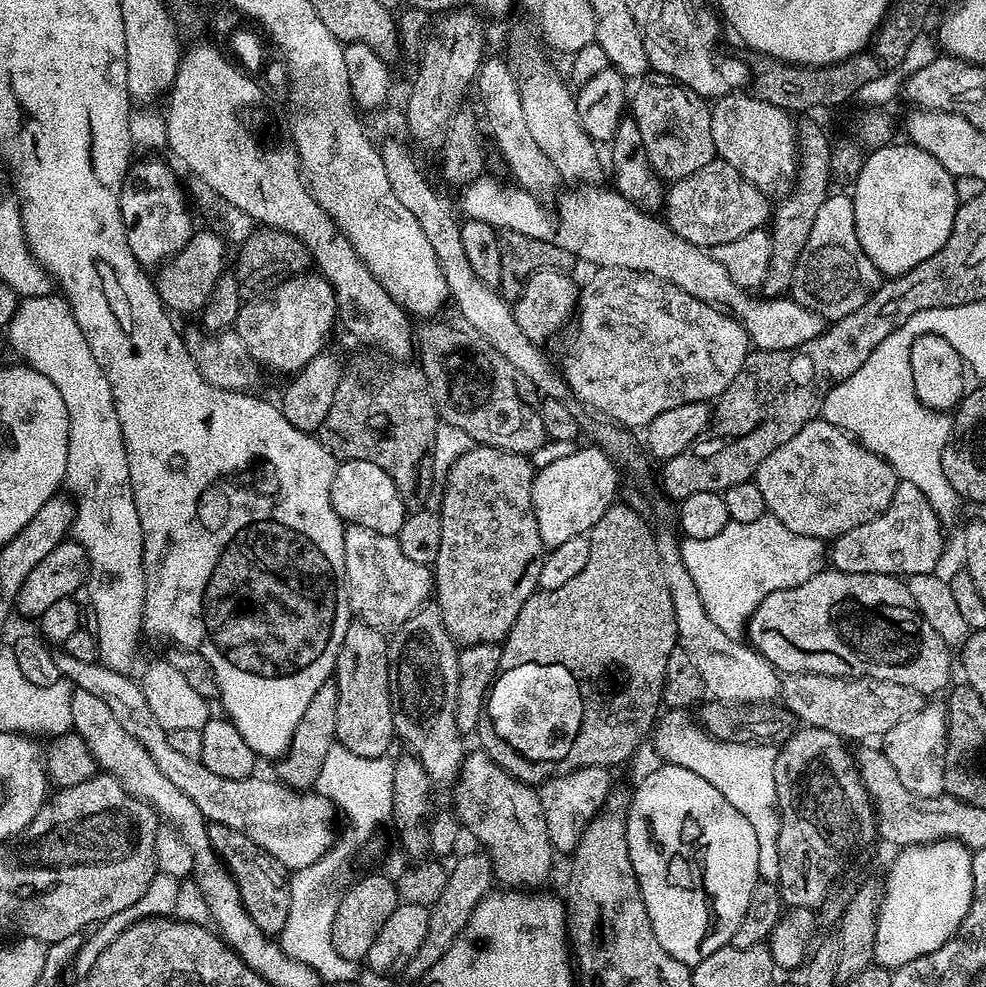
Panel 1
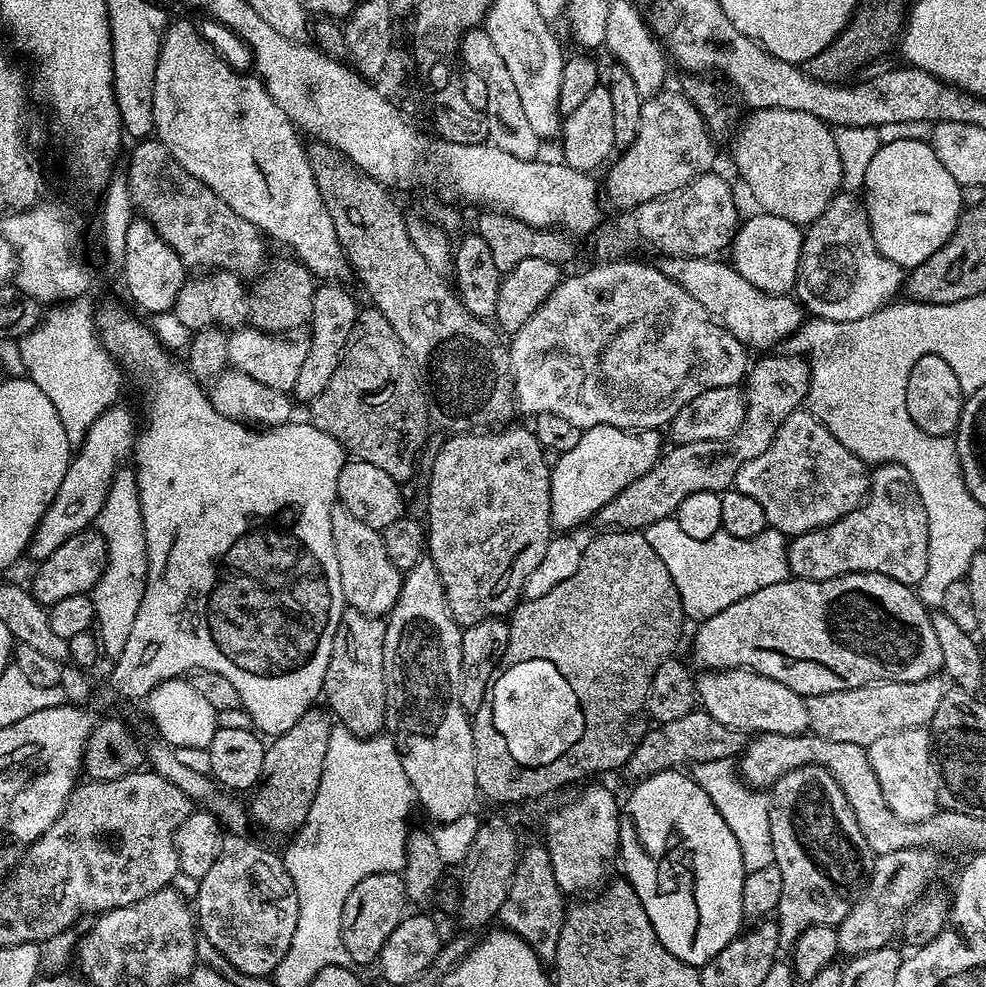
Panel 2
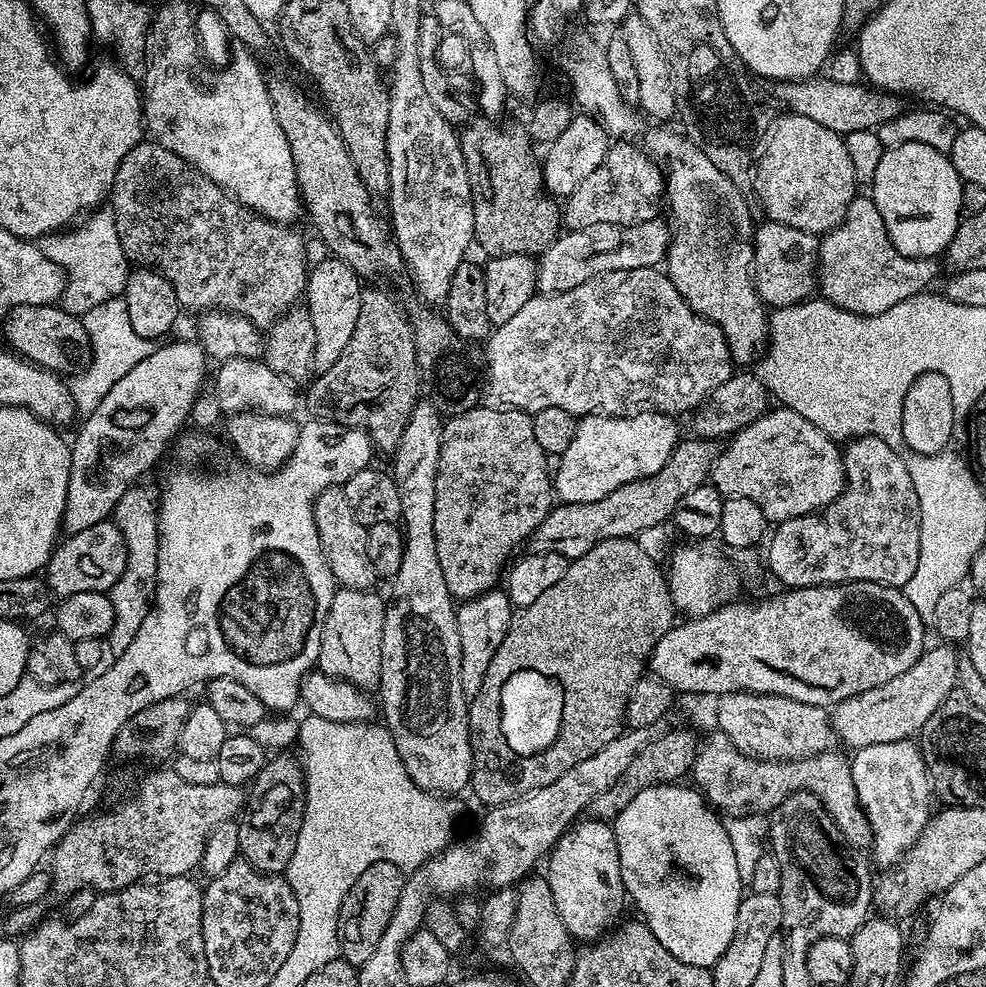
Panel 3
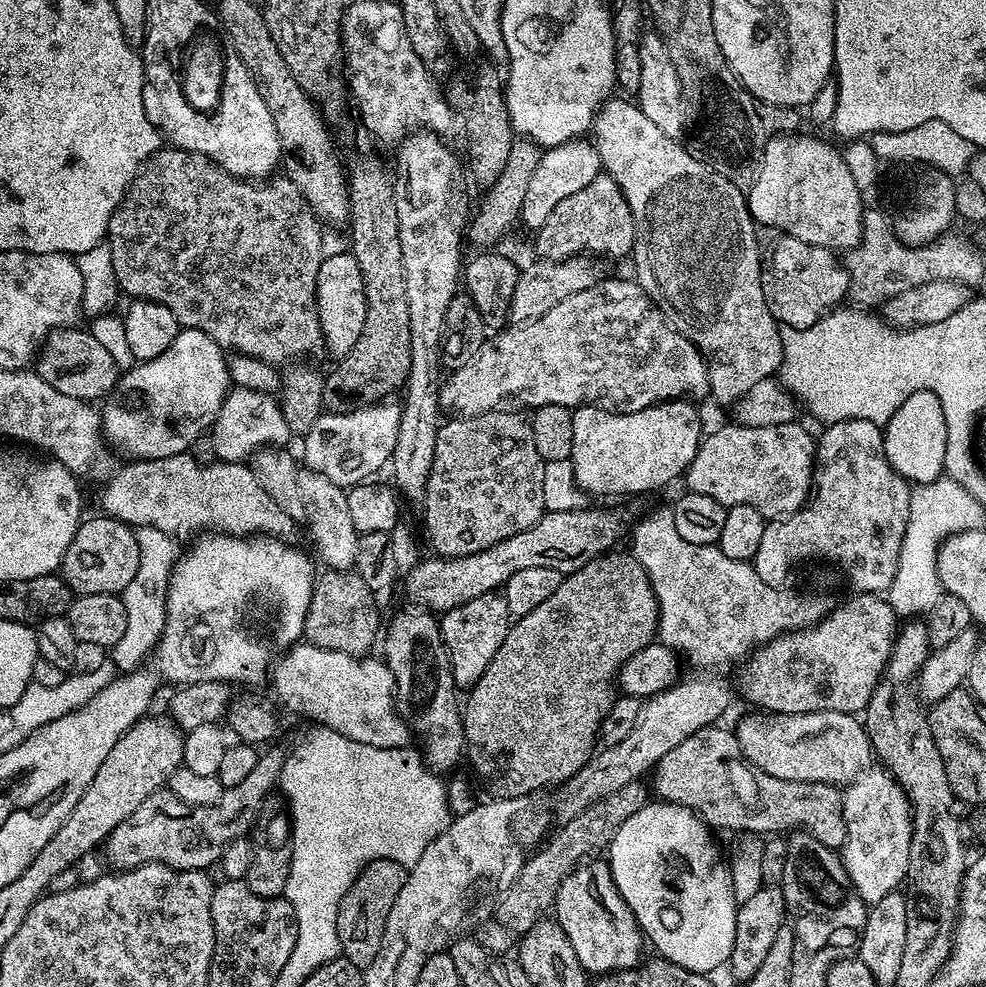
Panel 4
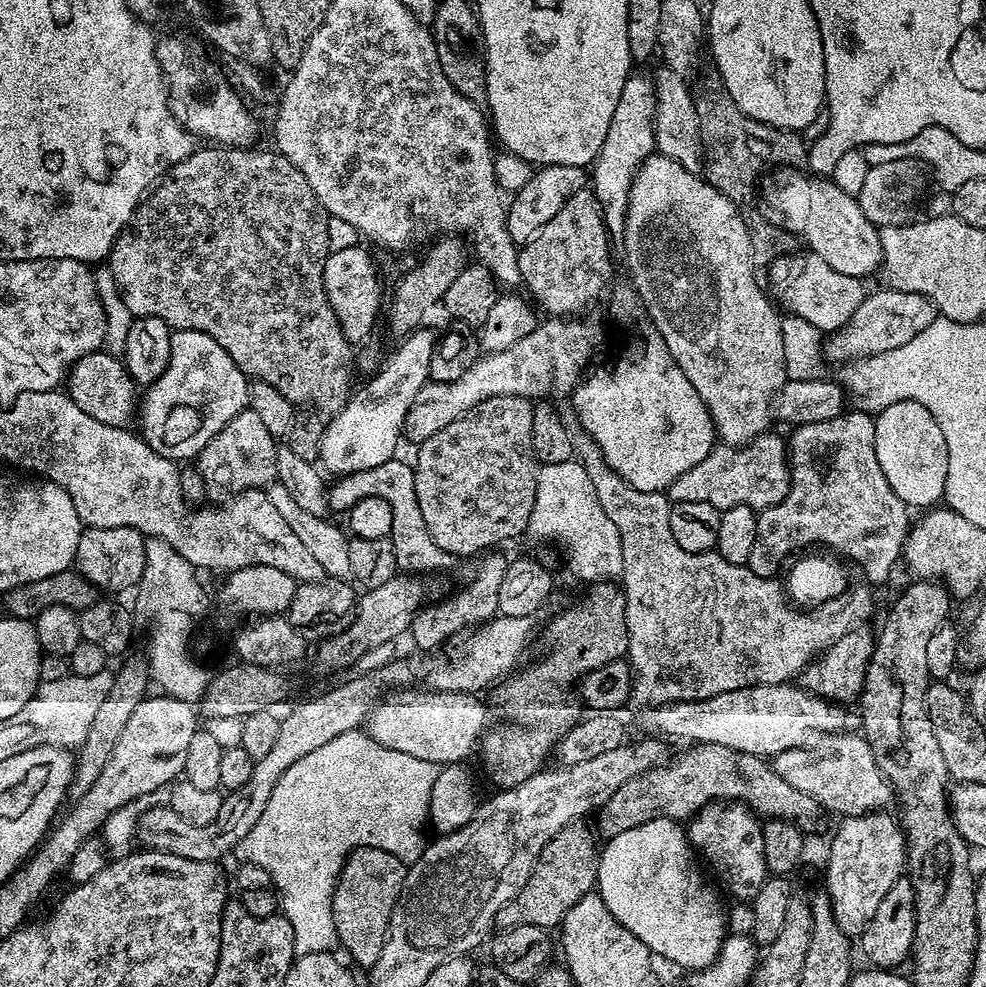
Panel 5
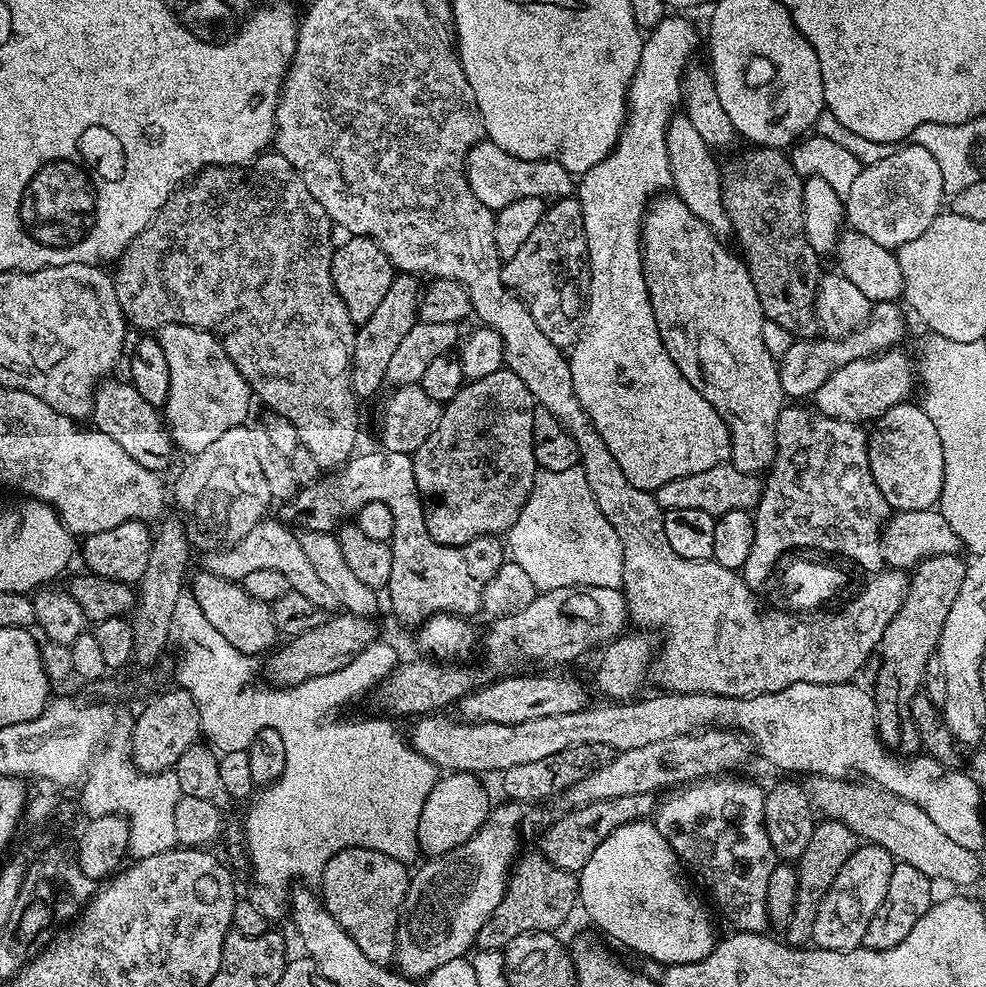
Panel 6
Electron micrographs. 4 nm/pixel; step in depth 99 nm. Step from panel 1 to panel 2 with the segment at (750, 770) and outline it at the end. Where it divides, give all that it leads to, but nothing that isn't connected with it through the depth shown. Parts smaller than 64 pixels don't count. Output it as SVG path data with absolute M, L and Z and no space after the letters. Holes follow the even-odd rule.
M711 760L697 764L691 769L693 780L710 794L710 802L726 818L726 826L738 838L738 850L742 850L742 866L745 872L763 870L774 863L774 846L770 838L770 818L768 817L768 796L744 782L738 775L732 760Z

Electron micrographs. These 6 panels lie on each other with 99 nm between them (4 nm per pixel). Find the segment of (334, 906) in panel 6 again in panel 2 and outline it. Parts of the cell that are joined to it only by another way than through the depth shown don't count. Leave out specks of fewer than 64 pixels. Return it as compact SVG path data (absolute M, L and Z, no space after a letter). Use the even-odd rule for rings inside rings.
M398 872L370 874L370 878L362 878L362 882L358 882L354 890L350 890L350 898L346 898L346 906L342 906L340 937L353 965L375 965L379 961L382 946L386 946L386 938L390 938L390 934L394 934L396 927L404 921L408 907L404 877Z

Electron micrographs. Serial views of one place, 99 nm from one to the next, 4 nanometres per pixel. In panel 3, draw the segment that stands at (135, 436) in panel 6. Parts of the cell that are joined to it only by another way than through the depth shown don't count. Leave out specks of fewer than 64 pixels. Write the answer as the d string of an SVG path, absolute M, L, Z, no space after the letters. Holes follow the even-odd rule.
M56 304L18 306L8 313L3 324L4 336L13 344L11 347L38 368L57 374L72 374L83 368L92 355L83 319Z

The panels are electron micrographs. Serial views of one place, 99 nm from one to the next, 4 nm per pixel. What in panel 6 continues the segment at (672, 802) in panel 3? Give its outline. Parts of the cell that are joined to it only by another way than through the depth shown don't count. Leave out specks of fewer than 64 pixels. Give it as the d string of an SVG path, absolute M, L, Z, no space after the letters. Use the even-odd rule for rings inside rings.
M635 820L626 826L618 826L618 830L614 830L614 834L610 834L610 838L606 838L602 842L602 846L598 846L598 850L594 850L594 854L590 854L590 858L586 862L586 866L578 874L580 882L580 894L578 897L582 908L588 911L588 916L605 932L608 936L613 936L620 944L625 944L628 948L633 948L640 956L649 956L652 960L657 960L660 966L670 964L689 964L690 962L698 962L702 958L706 958L706 954L710 954L712 949L718 943L718 935L712 929L712 920L708 917L708 912L704 909L704 904L700 901L698 893L692 889L693 881L684 877L685 869L679 860L676 859L674 850L670 846L670 842L666 842L666 838L662 838L662 834L657 830L655 823L648 820Z

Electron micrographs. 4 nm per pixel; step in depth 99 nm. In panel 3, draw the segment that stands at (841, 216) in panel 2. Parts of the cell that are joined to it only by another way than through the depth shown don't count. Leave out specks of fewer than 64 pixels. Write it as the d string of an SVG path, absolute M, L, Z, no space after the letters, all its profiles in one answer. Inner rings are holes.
M858 194L850 202L844 215L844 221L837 228L823 233L818 253L818 292L823 299L837 304L842 310L853 312L859 316L873 316L890 310L890 306L898 306L911 296L919 296L929 287L928 283L936 276L937 261L932 258L914 258L904 256L890 242L886 234L886 226L882 214L878 214L878 206L874 206L871 195Z

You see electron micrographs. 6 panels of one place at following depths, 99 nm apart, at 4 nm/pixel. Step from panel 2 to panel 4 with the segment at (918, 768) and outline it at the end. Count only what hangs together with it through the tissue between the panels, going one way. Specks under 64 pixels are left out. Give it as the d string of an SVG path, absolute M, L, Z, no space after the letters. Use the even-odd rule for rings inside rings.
M883 766L869 767L842 792L842 814L846 822L846 842L842 859L850 882L865 904L882 902L886 894L905 883L910 862L912 804L902 786Z

